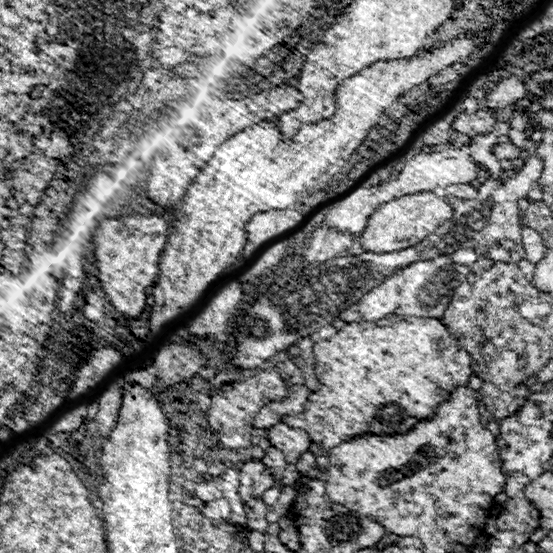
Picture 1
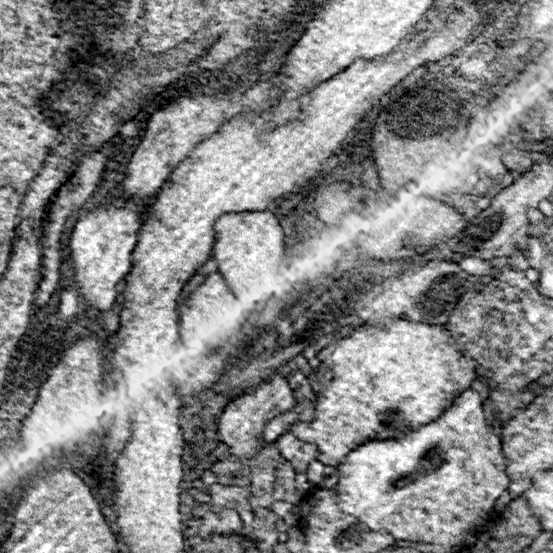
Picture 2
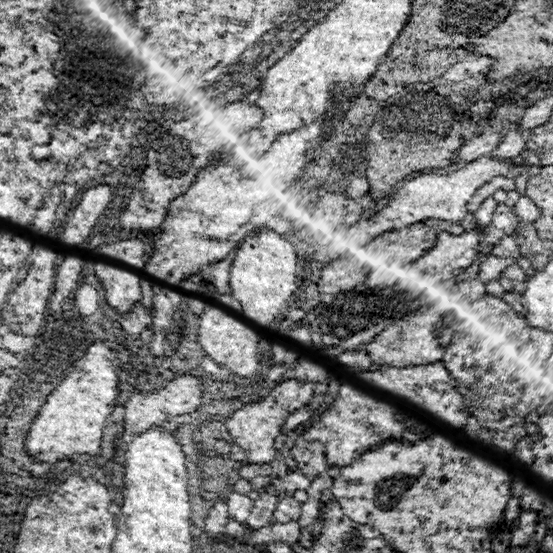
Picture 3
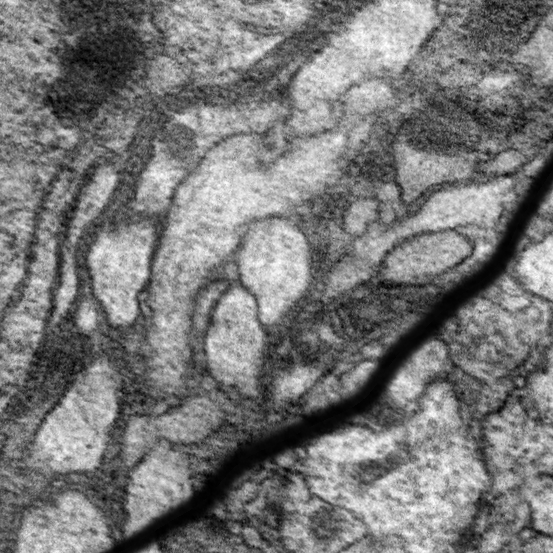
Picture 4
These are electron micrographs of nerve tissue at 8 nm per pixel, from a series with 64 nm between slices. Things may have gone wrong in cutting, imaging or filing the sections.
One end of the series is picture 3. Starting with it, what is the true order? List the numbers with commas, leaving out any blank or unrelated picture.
3, 4, 1, 2

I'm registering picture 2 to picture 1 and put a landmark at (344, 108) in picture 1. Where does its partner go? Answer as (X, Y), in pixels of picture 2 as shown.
(321, 111)

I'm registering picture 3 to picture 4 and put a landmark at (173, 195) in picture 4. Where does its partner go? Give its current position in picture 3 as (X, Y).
(167, 205)

